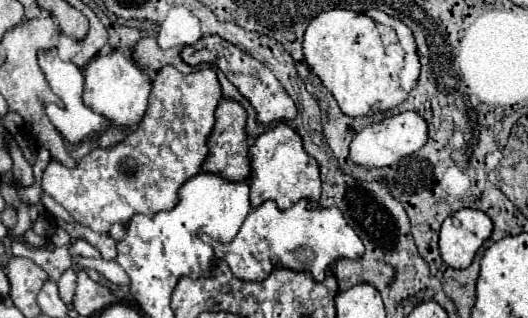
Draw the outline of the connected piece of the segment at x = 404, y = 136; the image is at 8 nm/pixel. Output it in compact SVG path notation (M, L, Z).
M406 110L394 116L384 118L382 122L374 122L370 126L366 126L362 132L358 132L350 144L350 158L356 164L362 166L390 166L394 162L398 162L404 156L414 154L416 150L420 150L424 144L428 142L428 124L426 120L414 112L414 110Z

